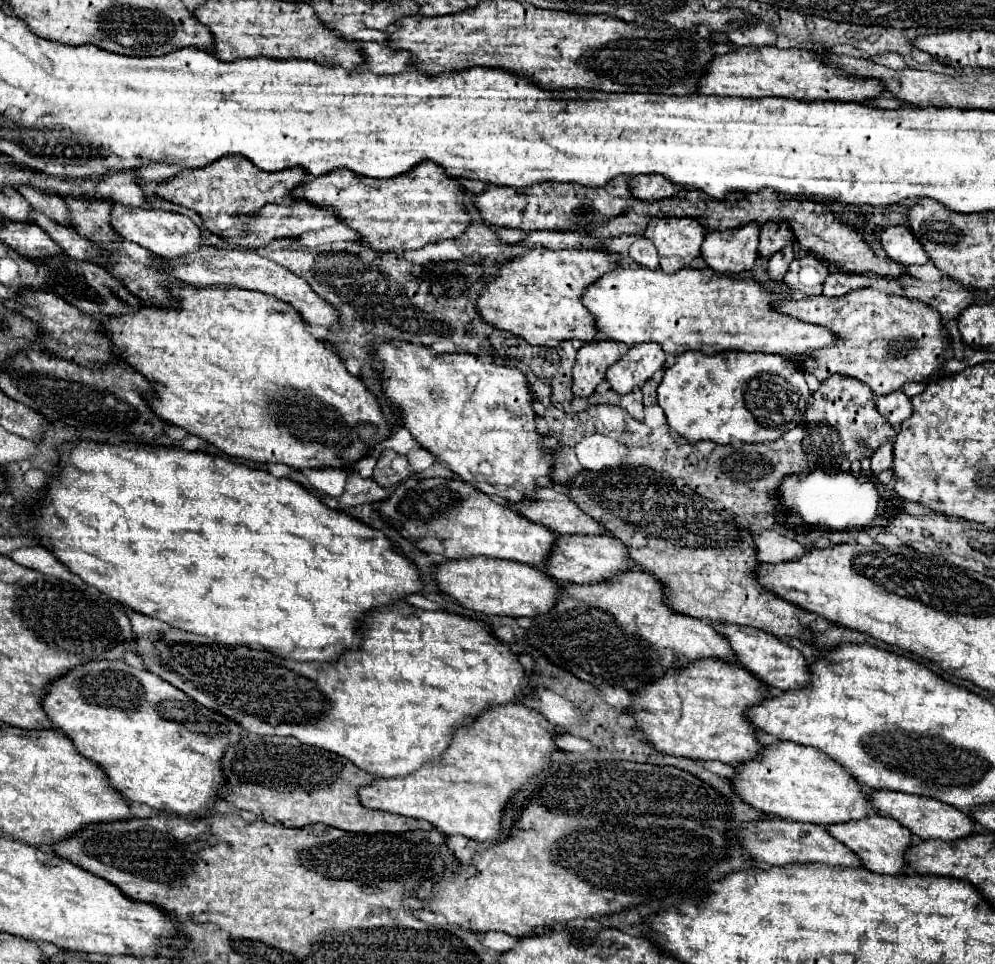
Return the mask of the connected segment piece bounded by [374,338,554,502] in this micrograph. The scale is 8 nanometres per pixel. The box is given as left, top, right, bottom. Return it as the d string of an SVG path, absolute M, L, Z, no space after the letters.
M378 338L374 342L376 346L376 358L384 362L384 372L382 372L382 380L384 380L384 392L386 392L386 398L398 406L402 412L404 412L404 426L412 432L412 436L428 450L432 452L434 456L438 456L444 464L448 464L448 468L452 472L456 472L462 480L470 482L472 486L476 486L478 490L490 494L490 496L498 496L506 502L522 502L522 500L534 500L534 492L540 488L538 484L538 478L552 478L554 474L554 450L552 448L546 448L544 446L544 436L538 432L536 428L536 412L532 408L532 400L534 400L534 394L528 386L528 380L526 376L518 370L518 368L512 368L512 366L498 366L494 362L482 362L480 356L476 354L438 354L436 350L432 350L430 346L416 346L416 344L410 344L410 342L400 342L400 340L382 340Z

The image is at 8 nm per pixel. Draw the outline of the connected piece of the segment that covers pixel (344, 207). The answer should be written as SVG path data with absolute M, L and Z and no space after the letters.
M420 162L408 174L386 180L366 178L350 170L332 170L330 174L310 178L294 192L296 198L332 208L360 234L366 246L396 254L462 236L470 226L470 214L462 204L464 194L464 186L456 178L448 178L442 166L434 162Z

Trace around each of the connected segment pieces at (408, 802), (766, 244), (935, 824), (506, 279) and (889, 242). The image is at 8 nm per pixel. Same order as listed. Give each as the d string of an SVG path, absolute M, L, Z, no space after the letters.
M498 706L498 710L488 710L474 722L466 722L458 730L450 750L442 756L436 766L424 766L418 774L406 778L384 778L372 786L360 790L360 802L372 810L386 810L392 814L410 816L416 820L426 820L440 828L444 834L462 834L476 842L498 842L502 838L502 814L510 800L524 790L524 784L550 766L550 754L562 752L556 746L556 726L546 720L536 710L520 706Z
M766 222L760 228L758 254L770 258L772 254L776 254L776 250L782 250L792 242L794 242L794 234L788 222Z
M882 790L882 792L870 792L870 800L872 806L876 810L880 810L886 816L892 816L894 820L898 820L902 826L906 826L912 834L920 836L922 840L960 840L960 838L968 838L974 832L974 818L970 818L970 814L954 808L954 806L946 806L944 802L938 802L934 798L922 798L918 794L902 794L902 792L890 792L890 790Z
M534 248L500 268L490 286L482 290L478 312L492 326L510 330L532 346L556 346L572 338L598 342L596 318L582 304L582 294L590 284L616 268L620 268L620 254L608 248Z
M888 226L880 242L890 260L900 264L926 264L930 260L922 242L908 226Z

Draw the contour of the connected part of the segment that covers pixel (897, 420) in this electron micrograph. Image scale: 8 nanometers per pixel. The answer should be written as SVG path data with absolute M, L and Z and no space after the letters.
M896 390L894 394L878 396L876 406L878 406L878 412L880 412L890 424L902 424L902 422L912 414L910 398L908 398L902 390Z

